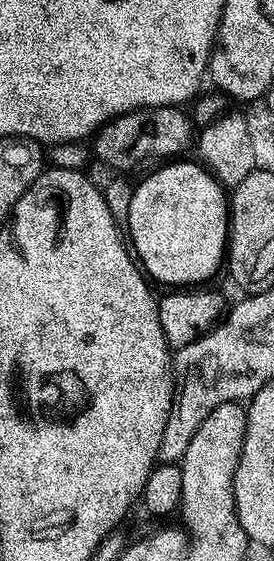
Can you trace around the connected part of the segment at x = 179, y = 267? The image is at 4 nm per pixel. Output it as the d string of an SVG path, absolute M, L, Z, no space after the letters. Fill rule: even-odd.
M184 162L165 163L160 166L165 168L135 185L126 236L135 259L153 281L172 284L168 286L200 286L222 268L230 227L230 200L207 168L199 163L180 163Z

